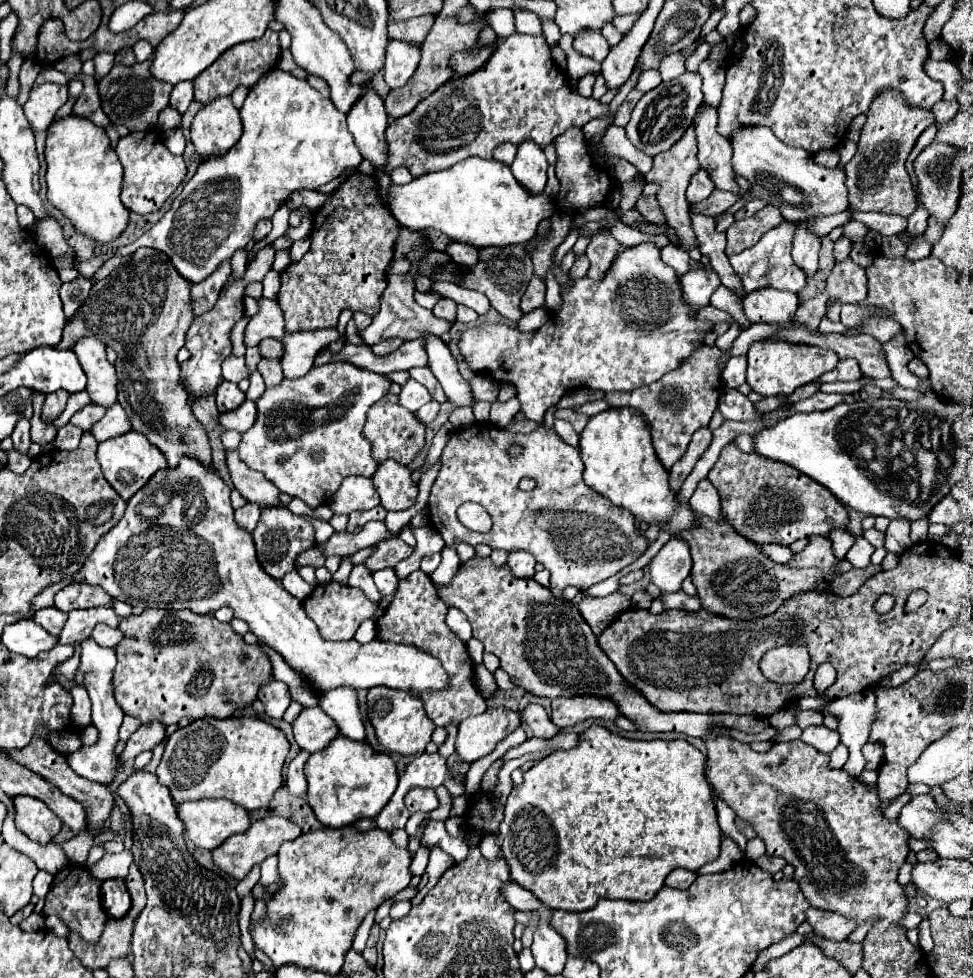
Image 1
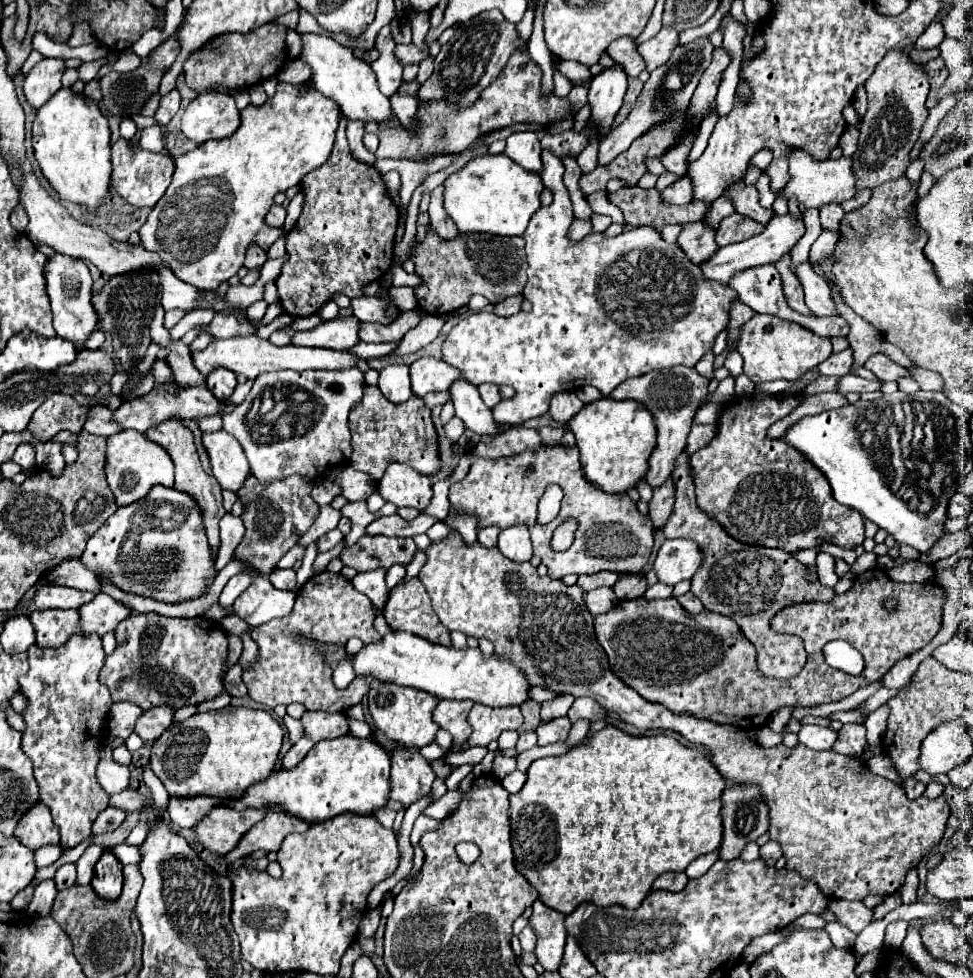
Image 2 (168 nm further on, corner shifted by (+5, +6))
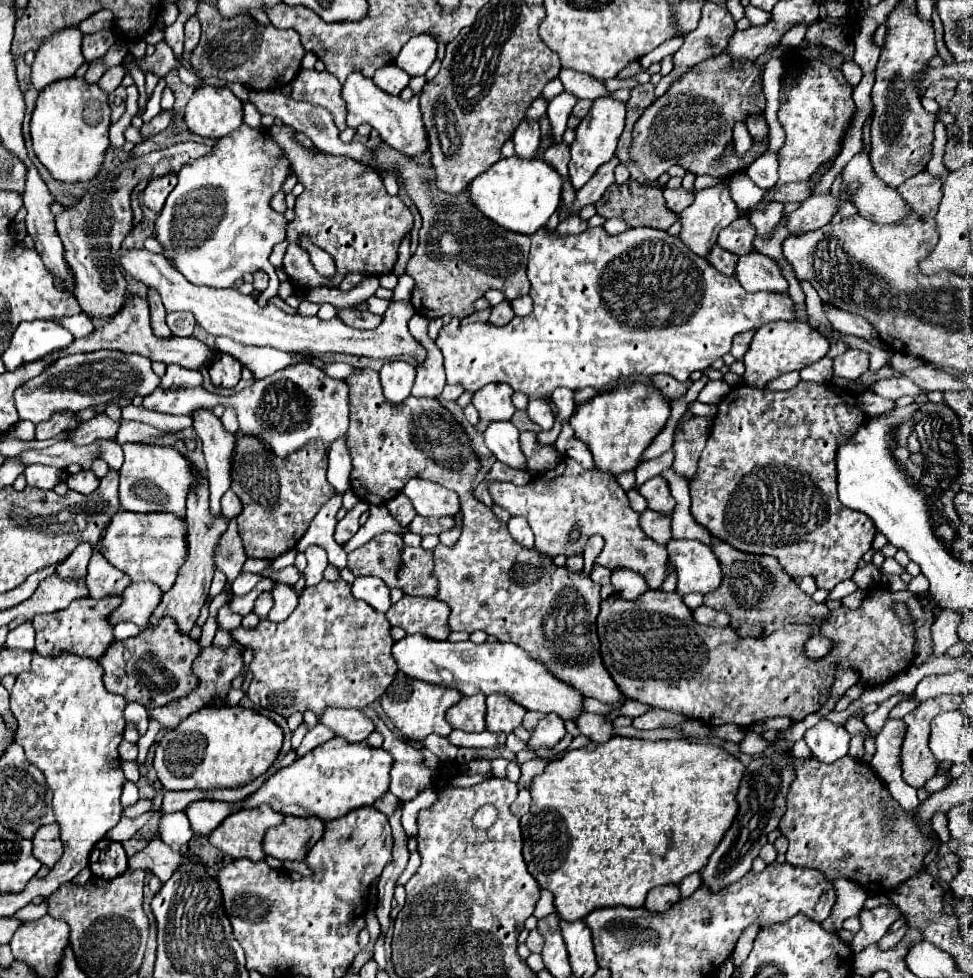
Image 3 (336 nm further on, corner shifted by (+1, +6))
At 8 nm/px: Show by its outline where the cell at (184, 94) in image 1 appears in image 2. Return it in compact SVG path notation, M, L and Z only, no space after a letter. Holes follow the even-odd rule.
M172 90L170 94L162 96L160 106L154 114L154 120L158 124L168 124L172 120L172 116L178 112L178 106L180 106L180 94L178 94L178 90Z

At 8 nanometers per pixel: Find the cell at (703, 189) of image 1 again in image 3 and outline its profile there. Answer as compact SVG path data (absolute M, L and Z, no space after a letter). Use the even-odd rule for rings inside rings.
M682 186L676 188L676 190L664 188L664 200L666 200L666 206L668 206L670 210L678 212L678 214L680 214L686 206L690 206L692 198L694 198L694 194L692 194L690 190L684 190Z

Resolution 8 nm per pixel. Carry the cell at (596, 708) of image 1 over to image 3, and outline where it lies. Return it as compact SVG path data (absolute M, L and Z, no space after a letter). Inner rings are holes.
M550 712L550 714L546 714L538 722L538 726L536 726L536 730L534 730L528 746L532 746L532 748L538 748L538 746L554 746L556 742L562 740L564 734L566 734L564 720L558 718L558 714L552 714Z

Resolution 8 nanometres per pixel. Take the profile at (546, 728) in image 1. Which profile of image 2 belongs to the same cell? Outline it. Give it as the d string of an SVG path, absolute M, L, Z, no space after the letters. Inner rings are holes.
M568 716L564 718L556 718L552 722L540 724L536 734L538 734L538 746L546 746L546 744L554 744L554 742L564 742L570 734L572 722Z

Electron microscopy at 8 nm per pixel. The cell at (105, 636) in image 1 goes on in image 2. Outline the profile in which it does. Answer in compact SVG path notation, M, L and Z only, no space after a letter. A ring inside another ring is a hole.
M96 634L72 636L60 648L38 648L30 646L28 664L30 670L18 680L20 694L28 698L28 706L22 710L26 728L22 732L22 750L34 764L36 782L40 788L40 800L50 808L54 824L60 828L62 852L78 846L92 834L92 824L102 810L108 808L108 794L96 780L96 762L100 760L100 748L104 744L104 726L108 722L112 698L106 686L98 682L98 674L104 664L102 640Z

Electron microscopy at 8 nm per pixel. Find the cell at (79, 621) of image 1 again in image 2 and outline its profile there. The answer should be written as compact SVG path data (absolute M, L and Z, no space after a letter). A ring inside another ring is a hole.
M96 594L96 598L80 608L82 632L104 636L114 630L122 620L126 620L134 610L130 606L110 598L108 594Z

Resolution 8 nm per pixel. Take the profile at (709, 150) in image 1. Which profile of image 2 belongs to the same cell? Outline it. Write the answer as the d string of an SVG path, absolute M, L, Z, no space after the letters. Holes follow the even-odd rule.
M744 180L736 182L736 184L726 192L726 196L732 198L734 208L736 208L738 214L744 214L744 216L748 216L748 218L754 218L754 220L760 222L760 224L770 222L770 218L774 216L772 210L766 210L766 208L760 206L756 186L746 186Z

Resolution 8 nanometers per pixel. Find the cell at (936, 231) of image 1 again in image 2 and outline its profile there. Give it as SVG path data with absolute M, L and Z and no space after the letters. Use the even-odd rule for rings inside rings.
M923 172L921 175L920 183L917 192L918 194L918 201L922 199L929 191L930 188L936 183L935 179L931 174L928 172Z

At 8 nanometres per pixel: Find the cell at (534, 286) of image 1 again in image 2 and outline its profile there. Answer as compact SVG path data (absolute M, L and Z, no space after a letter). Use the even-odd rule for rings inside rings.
M510 296L502 302L498 302L494 306L494 314L496 316L512 316L512 314L518 314L520 312L520 304L522 304L522 296Z

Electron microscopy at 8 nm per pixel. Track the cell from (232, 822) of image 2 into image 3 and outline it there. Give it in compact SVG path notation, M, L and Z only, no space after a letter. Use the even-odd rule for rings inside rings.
M268 804L252 810L242 810L230 814L214 832L210 832L208 840L212 846L232 858L248 858L258 862L266 856L262 850L264 832L270 826L278 826L282 818L284 816L274 812Z

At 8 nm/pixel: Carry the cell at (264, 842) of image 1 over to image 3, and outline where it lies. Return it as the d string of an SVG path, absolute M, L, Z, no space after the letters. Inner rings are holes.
M284 816L284 822L266 830L262 848L278 860L304 860L306 850L322 838L324 824L318 818Z

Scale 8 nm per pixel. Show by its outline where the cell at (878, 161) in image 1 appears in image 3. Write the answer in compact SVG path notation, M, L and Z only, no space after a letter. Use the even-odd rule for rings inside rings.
M896 6L888 16L888 38L886 48L880 54L876 66L876 82L872 88L872 144L870 144L870 162L876 176L888 186L896 188L910 176L926 170L926 164L932 156L934 124L936 116L926 112L920 104L920 74L928 68L928 62L938 56L934 46L934 28L924 22L918 14Z

